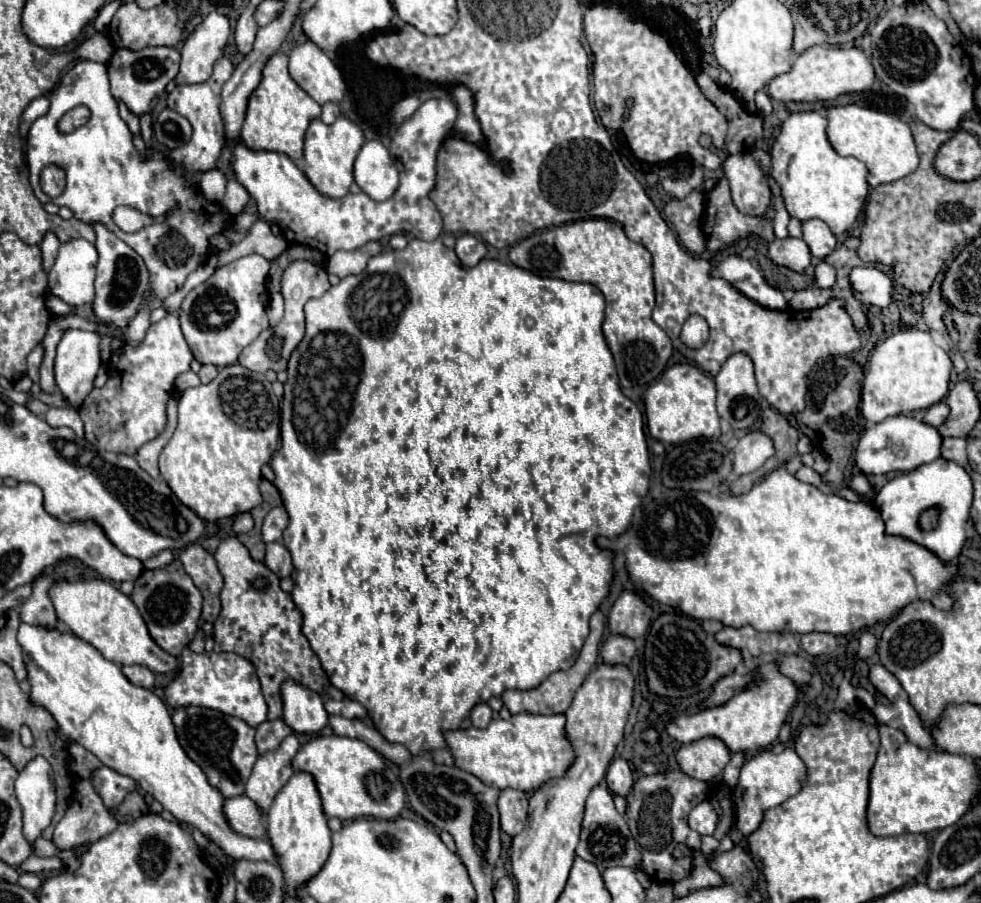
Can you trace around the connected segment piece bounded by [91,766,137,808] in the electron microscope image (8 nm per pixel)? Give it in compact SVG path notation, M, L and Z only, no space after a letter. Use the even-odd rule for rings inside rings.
M107 766L95 770L91 782L93 782L95 790L99 792L99 796L103 798L103 802L105 802L107 808L117 806L119 802L123 802L123 798L125 798L129 792L137 790L137 784L135 784L133 778L123 776L123 774L115 772L115 770L107 768Z

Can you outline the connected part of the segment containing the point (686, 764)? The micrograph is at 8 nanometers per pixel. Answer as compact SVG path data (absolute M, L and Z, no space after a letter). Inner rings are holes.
M707 736L691 744L683 744L677 752L679 768L699 780L711 780L721 776L723 768L731 758L729 748L723 740Z

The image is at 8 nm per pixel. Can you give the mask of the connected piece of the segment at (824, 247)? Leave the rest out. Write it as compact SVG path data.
M805 220L801 222L801 230L803 230L803 240L807 242L815 258L823 260L835 250L837 238L831 234L829 226L823 220Z

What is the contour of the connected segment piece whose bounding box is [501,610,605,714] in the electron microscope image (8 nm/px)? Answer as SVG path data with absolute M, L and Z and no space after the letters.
M597 610L593 616L591 616L591 622L589 622L589 636L583 644L583 650L577 658L577 662L565 670L565 672L555 672L551 674L541 686L533 688L533 690L505 690L501 700L503 704L509 708L511 714L519 714L519 712L531 712L531 714L563 714L571 702L573 702L573 696L577 692L577 688L583 684L583 680L589 676L589 672L593 670L593 666L597 664L597 656L599 656L599 642L601 642L601 636L605 634L605 616L601 610Z

